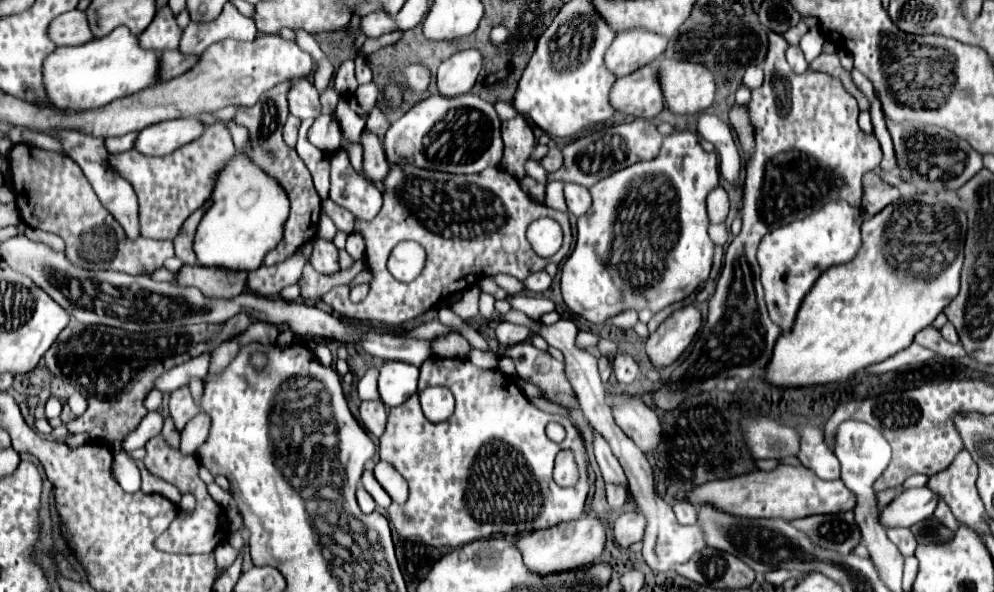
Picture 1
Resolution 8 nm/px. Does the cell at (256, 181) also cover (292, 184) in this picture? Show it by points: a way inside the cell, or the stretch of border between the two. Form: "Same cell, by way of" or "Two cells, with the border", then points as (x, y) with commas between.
Two cells, with the border (243, 157), (248, 158), (249, 162), (254, 162), (265, 174), (269, 175), (269, 178), (276, 179), (282, 186), (289, 199), (289, 212)

